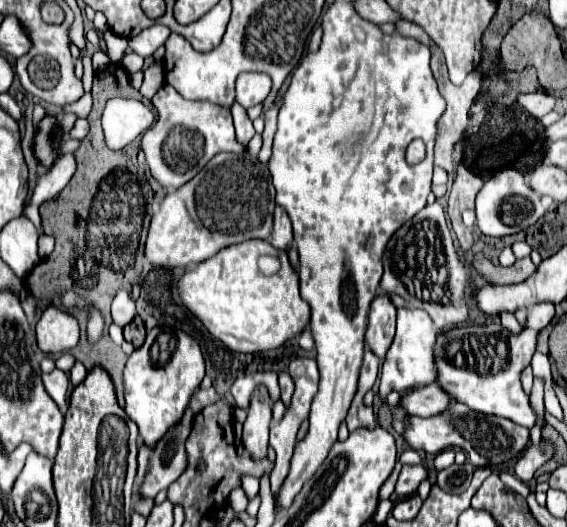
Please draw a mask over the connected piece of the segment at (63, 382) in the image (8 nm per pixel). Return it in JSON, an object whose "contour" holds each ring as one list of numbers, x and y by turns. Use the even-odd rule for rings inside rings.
{"contour":[[54,370,50,374,42,374,42,380,44,380,44,386,46,386,46,392,50,394,50,398,58,404,58,408,62,412,66,412,66,396,68,396,68,376,62,372,62,370]]}

